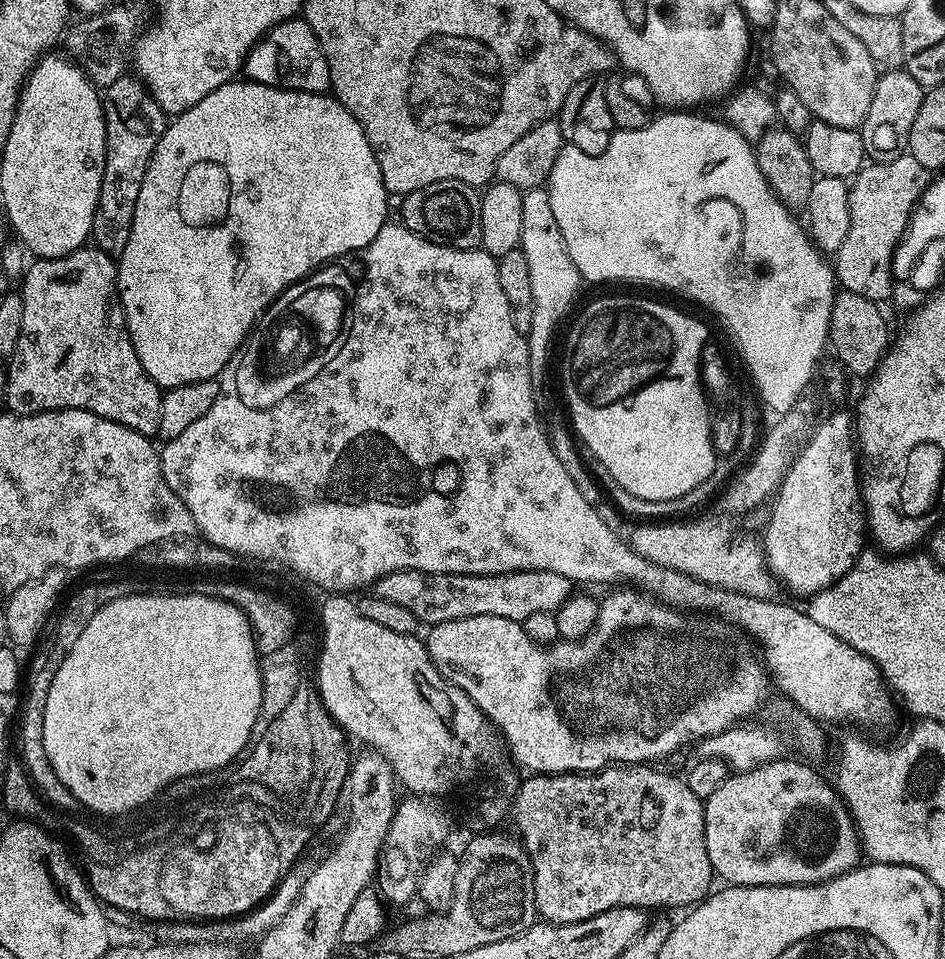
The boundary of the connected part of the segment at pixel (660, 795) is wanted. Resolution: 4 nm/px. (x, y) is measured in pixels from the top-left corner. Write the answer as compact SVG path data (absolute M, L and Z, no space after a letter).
M617 764L611 768L603 768L601 772L558 772L555 774L532 774L520 784L520 789L516 792L516 797L512 800L512 808L510 804L510 816L512 812L512 824L515 835L521 844L524 845L526 854L532 863L532 878L534 888L534 902L536 910L541 921L549 924L573 924L574 922L582 922L586 918L594 918L598 914L602 914L606 910L614 910L615 908L642 908L645 910L653 910L652 908L684 908L680 910L688 910L700 903L705 896L713 891L714 873L710 866L710 854L706 854L706 830L704 829L704 801L698 798L698 794L694 794L694 790L690 790L687 779L671 776L668 772L659 772L659 767L649 766L648 764Z

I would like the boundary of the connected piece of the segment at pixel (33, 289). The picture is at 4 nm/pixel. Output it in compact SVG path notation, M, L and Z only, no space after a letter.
M85 246L79 248L77 252L49 260L36 258L27 265L23 283L18 288L22 298L22 334L18 334L18 346L6 364L8 381L6 382L6 398L3 403L8 407L9 413L29 416L35 412L55 412L57 408L90 410L90 414L98 414L110 422L118 422L143 436L152 438L157 435L158 418L162 414L162 402L160 401L162 389L148 377L146 370L142 370L142 362L138 362L138 354L134 354L134 342L130 342L126 318L120 305L120 293L116 290L116 265L117 261L113 257L107 256L102 249L95 246Z

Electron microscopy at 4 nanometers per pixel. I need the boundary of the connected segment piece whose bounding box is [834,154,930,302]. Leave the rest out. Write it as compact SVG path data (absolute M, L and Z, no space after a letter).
M907 154L894 158L894 162L869 163L856 173L848 190L850 228L846 230L842 246L834 253L836 283L843 291L862 294L862 298L877 302L891 297L894 287L892 255L929 181L929 169Z

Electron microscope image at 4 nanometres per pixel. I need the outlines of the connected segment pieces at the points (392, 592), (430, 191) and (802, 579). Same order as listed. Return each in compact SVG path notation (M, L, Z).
M394 570L374 581L370 586L370 592L378 598L386 598L386 602L395 602L398 606L410 610L410 614L414 614L414 618L418 618L421 625L431 626L475 616L497 616L522 622L530 618L530 614L556 613L567 602L568 597L573 595L574 584L562 574L554 574L554 570L522 570L502 574L442 574L422 570Z
M430 182L430 186L422 186L422 190L414 190L403 197L399 219L414 234L435 244L445 244L451 248L479 248L482 234L480 197L481 193L466 182Z
M844 412L826 417L824 424L818 425L816 433L809 438L808 445L802 448L799 449L800 457L798 452L789 463L784 479L774 493L772 513L762 535L762 547L768 568L777 581L783 587L785 584L794 595L811 598L855 566L857 558L866 548L866 517L860 502L860 469L853 417Z

